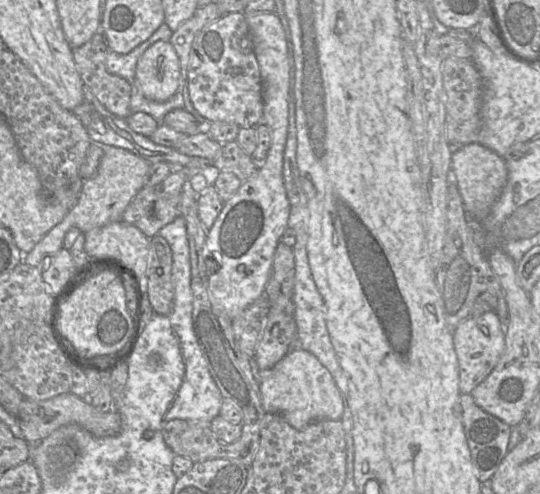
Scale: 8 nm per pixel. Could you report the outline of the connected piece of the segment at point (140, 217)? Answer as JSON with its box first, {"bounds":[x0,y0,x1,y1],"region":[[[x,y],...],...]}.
{"bounds":[121,186,198,238],"region":[[[144,186],[131,200],[122,214],[121,221],[137,227],[143,234],[152,238],[161,228],[189,212],[197,206],[198,195],[190,188],[179,194],[157,197],[154,186]]]}

